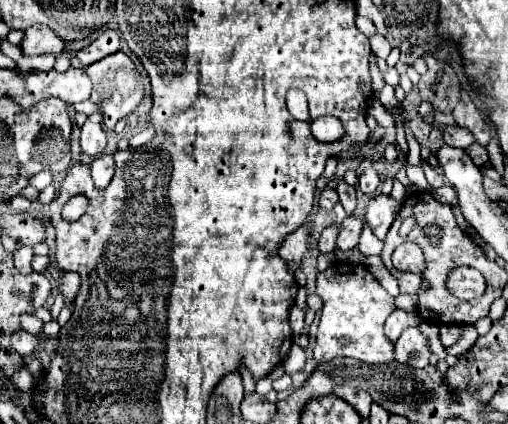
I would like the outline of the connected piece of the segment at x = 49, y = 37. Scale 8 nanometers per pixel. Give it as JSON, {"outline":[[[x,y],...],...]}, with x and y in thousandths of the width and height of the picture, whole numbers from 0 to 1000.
{"outline":[[[63,59],[39,101],[47,130],[83,130],[83,125],[102,125],[114,130],[122,125],[130,97],[118,92],[94,59]]]}

